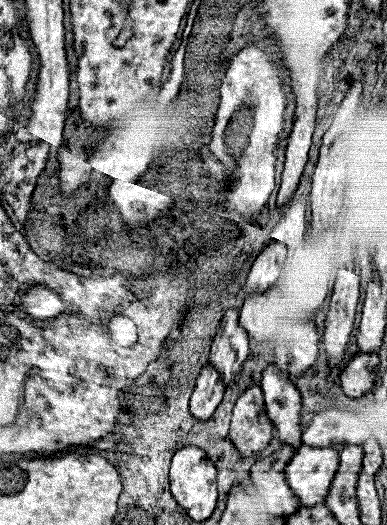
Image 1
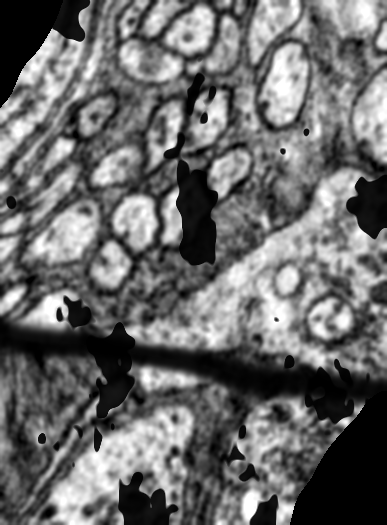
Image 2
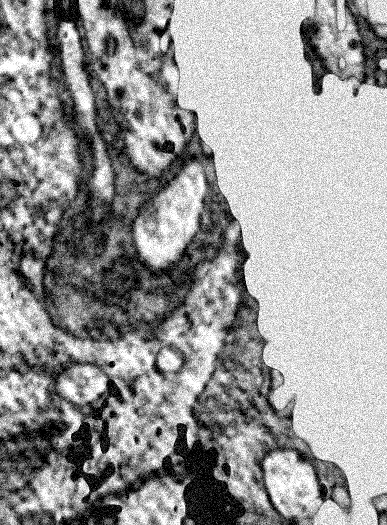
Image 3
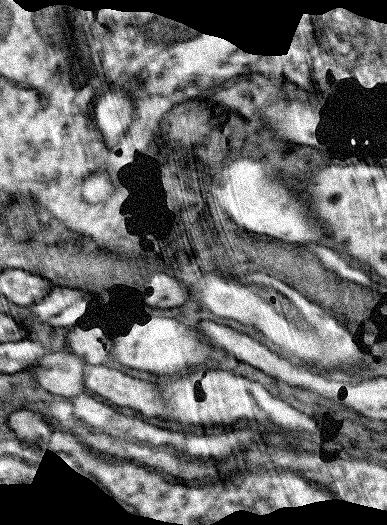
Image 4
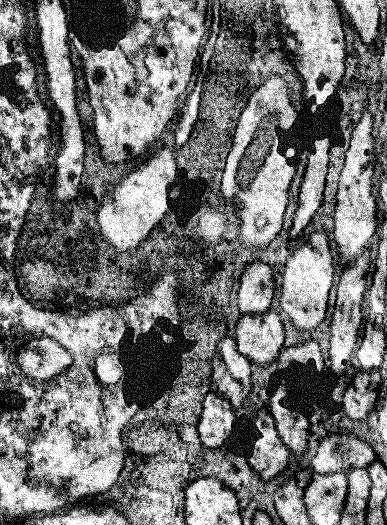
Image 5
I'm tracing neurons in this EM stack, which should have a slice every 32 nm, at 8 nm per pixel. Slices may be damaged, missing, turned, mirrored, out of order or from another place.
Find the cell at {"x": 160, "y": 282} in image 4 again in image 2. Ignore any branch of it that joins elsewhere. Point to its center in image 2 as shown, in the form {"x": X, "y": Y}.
{"x": 109, "y": 264}

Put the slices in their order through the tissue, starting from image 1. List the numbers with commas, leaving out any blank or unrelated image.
1, 4, 5, 3, 2

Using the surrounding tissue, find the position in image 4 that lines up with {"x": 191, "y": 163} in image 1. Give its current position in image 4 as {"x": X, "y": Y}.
{"x": 243, "y": 255}

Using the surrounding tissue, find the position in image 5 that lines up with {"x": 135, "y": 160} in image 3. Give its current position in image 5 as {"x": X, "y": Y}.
{"x": 104, "y": 139}

